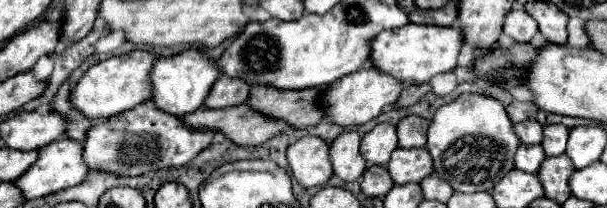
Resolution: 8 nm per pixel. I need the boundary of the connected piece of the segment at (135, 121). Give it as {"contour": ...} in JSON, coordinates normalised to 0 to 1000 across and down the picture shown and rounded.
{"contour":[[[237,490],[211,538],[165,577],[145,615],[138,673],[138,788],[145,788],[148,817],[178,837],[234,846],[283,798],[306,798],[349,683],[349,654],[349,635],[303,615],[297,567],[264,538],[254,500]]]}

